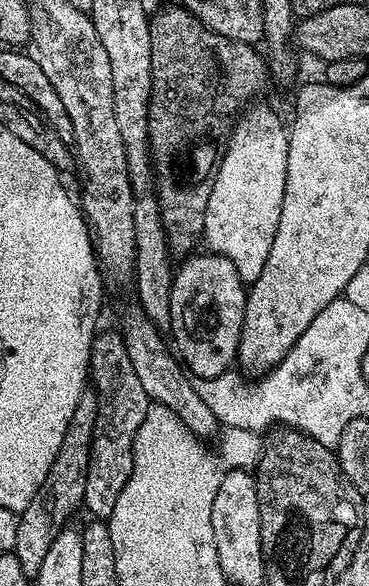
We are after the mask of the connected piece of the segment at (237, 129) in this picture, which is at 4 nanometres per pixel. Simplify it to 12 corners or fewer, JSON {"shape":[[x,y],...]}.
{"shape":[[237,117],[203,241],[260,275],[286,192],[289,127]]}

